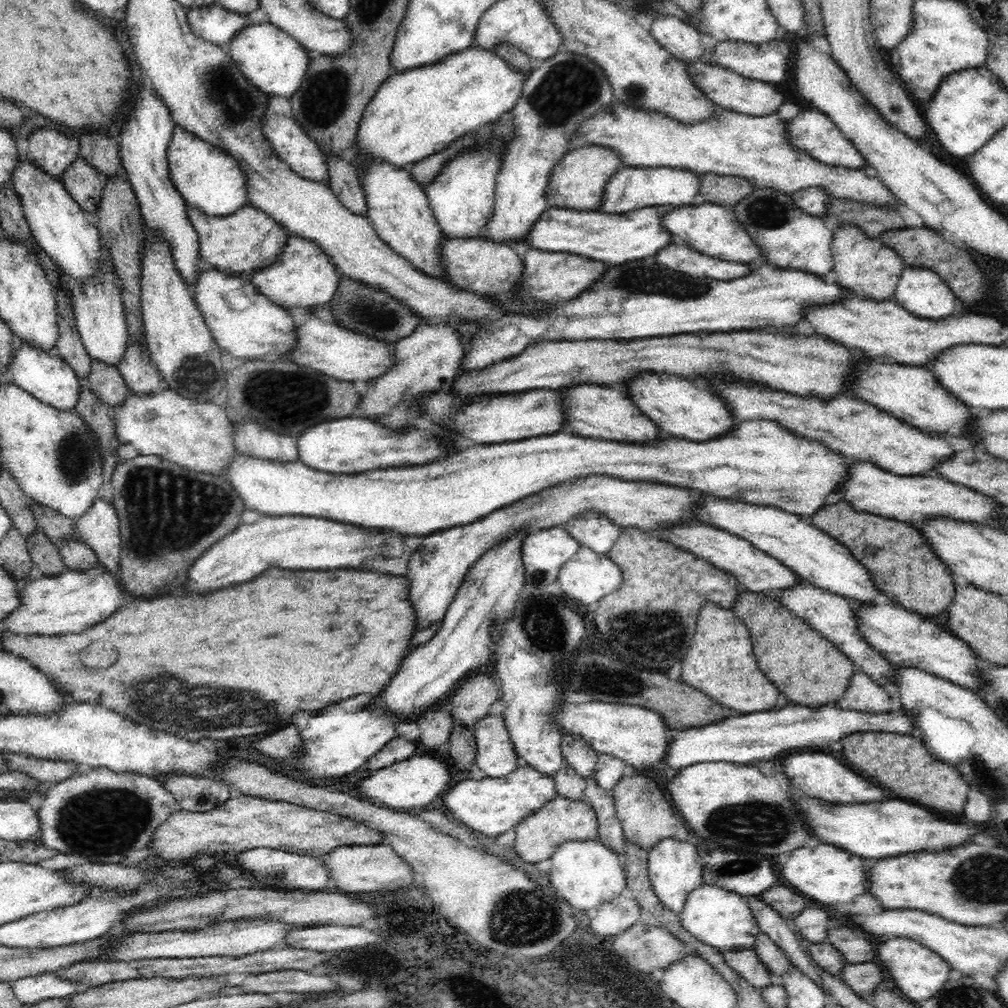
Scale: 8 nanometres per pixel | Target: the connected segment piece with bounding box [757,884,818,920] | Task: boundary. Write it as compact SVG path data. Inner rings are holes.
M786 884L772 885L757 897L769 904L770 908L779 912L782 918L789 920L798 916L805 908L818 905L813 899L800 894Z

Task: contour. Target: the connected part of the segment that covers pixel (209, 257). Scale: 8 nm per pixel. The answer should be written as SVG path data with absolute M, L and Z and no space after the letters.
M251 204L240 207L234 214L220 216L204 214L199 208L187 205L186 213L197 234L201 258L219 271L238 275L243 280L276 262L277 255L288 242L289 233L284 232L281 224Z

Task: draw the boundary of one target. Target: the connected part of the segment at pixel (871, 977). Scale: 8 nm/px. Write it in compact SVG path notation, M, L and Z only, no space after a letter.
M872 962L846 963L839 975L856 994L871 1002L872 993L875 992L876 986L884 980L886 972L880 969L879 964Z

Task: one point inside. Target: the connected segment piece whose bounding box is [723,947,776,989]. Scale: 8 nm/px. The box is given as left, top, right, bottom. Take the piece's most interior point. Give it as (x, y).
(745, 962)

